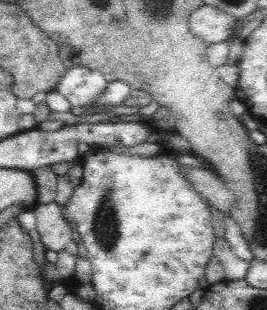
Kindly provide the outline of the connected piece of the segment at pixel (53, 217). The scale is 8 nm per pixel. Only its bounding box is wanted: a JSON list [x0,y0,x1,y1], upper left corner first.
[33,203,71,250]

